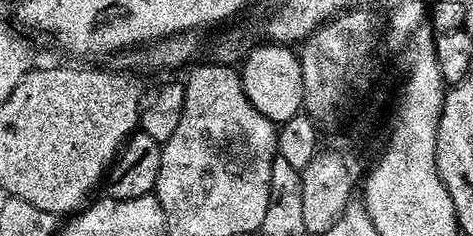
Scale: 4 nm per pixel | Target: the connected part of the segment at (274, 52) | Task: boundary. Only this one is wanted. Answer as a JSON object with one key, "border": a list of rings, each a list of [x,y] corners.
{"border":[[[260,42],[253,52],[251,49],[245,55],[238,71],[246,98],[250,98],[258,114],[266,114],[266,118],[270,118],[277,126],[285,124],[290,118],[301,115],[304,106],[302,66],[299,55],[289,45]]]}

